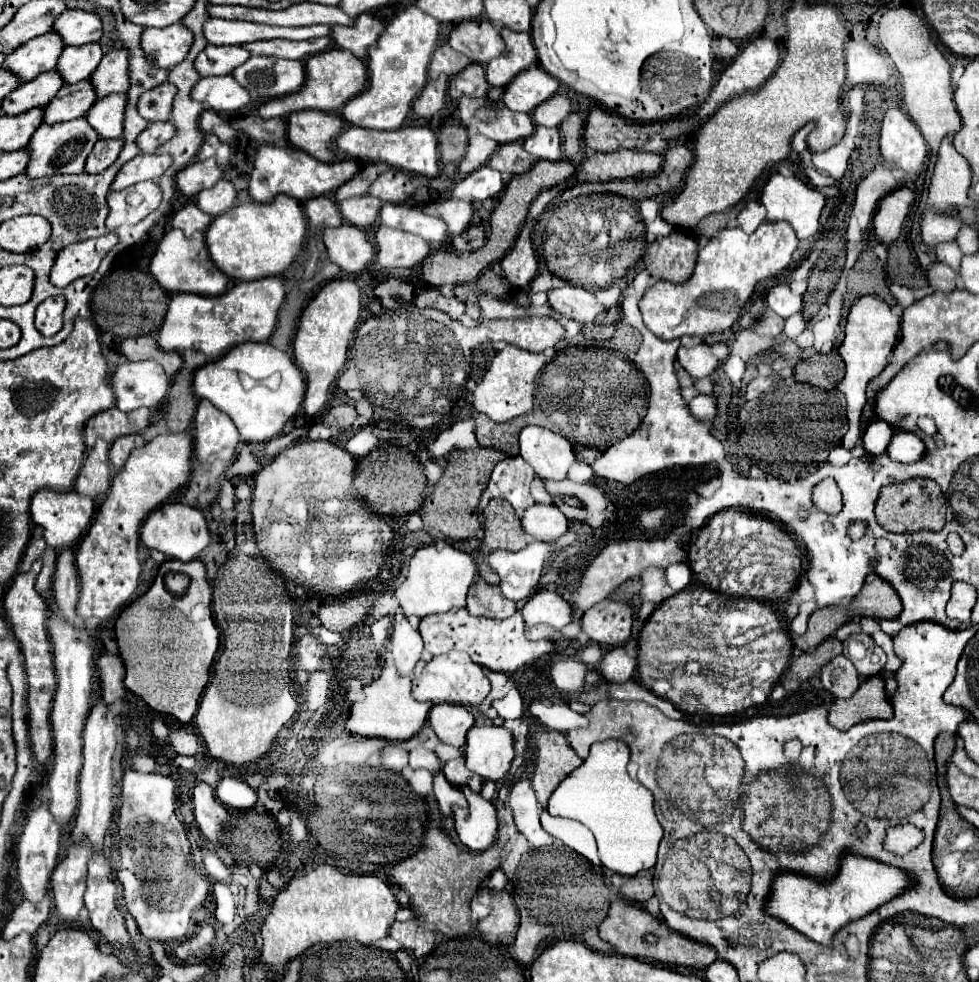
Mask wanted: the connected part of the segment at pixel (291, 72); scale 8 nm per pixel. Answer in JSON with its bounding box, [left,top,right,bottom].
[231,55,305,99]

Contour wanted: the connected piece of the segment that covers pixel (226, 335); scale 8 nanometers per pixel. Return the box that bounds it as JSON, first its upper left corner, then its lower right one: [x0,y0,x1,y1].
[159,277,285,361]

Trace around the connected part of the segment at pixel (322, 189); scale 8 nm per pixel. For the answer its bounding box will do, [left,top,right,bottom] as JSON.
[249,145,359,203]

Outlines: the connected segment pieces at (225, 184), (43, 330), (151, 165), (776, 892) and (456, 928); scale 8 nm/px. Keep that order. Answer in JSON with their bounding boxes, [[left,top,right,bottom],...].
[[197,179,237,217],[35,297,65,335],[111,153,171,191],[765,851,913,947],[391,829,497,937]]

